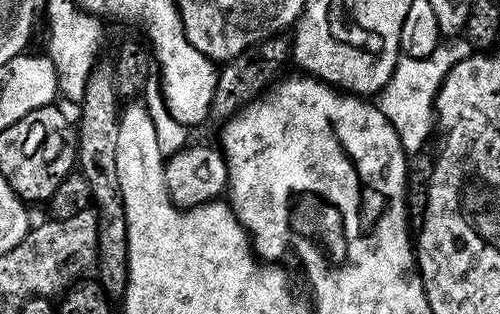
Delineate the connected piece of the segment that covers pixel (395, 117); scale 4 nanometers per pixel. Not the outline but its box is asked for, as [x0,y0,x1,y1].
[378,38,476,157]

